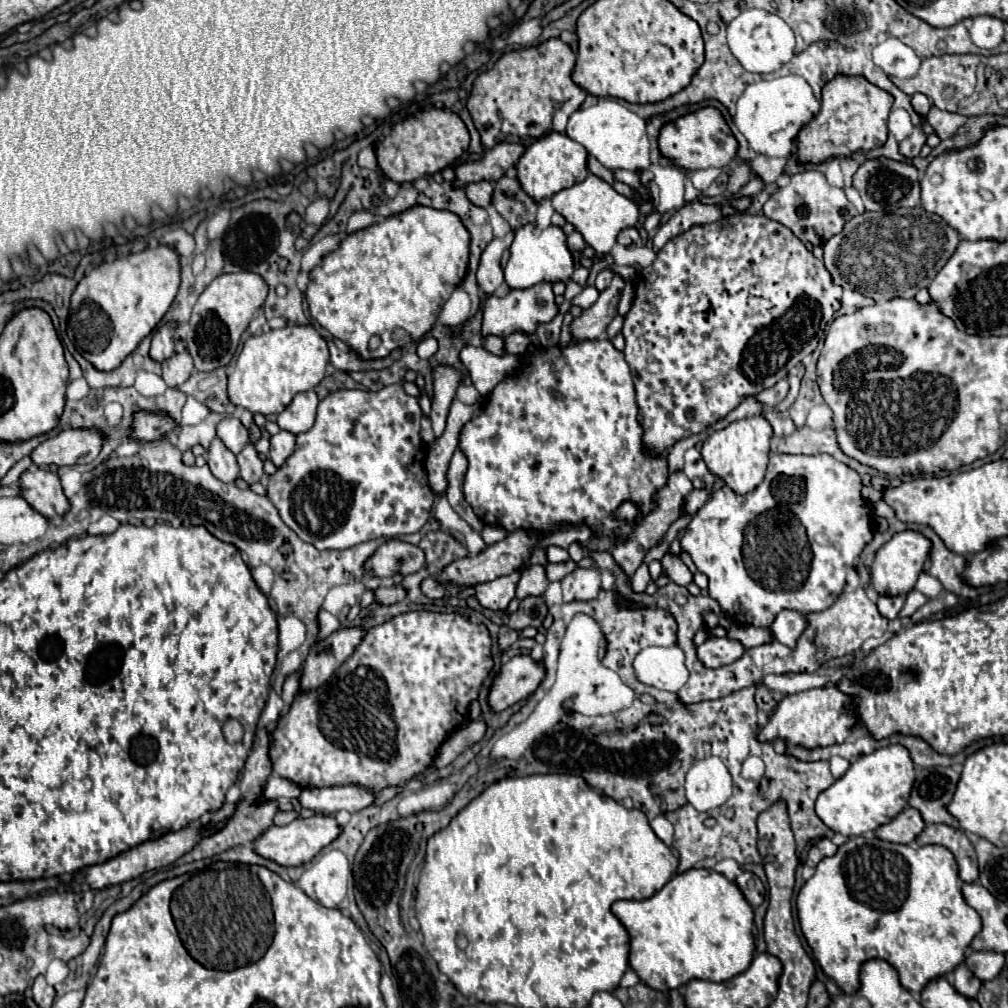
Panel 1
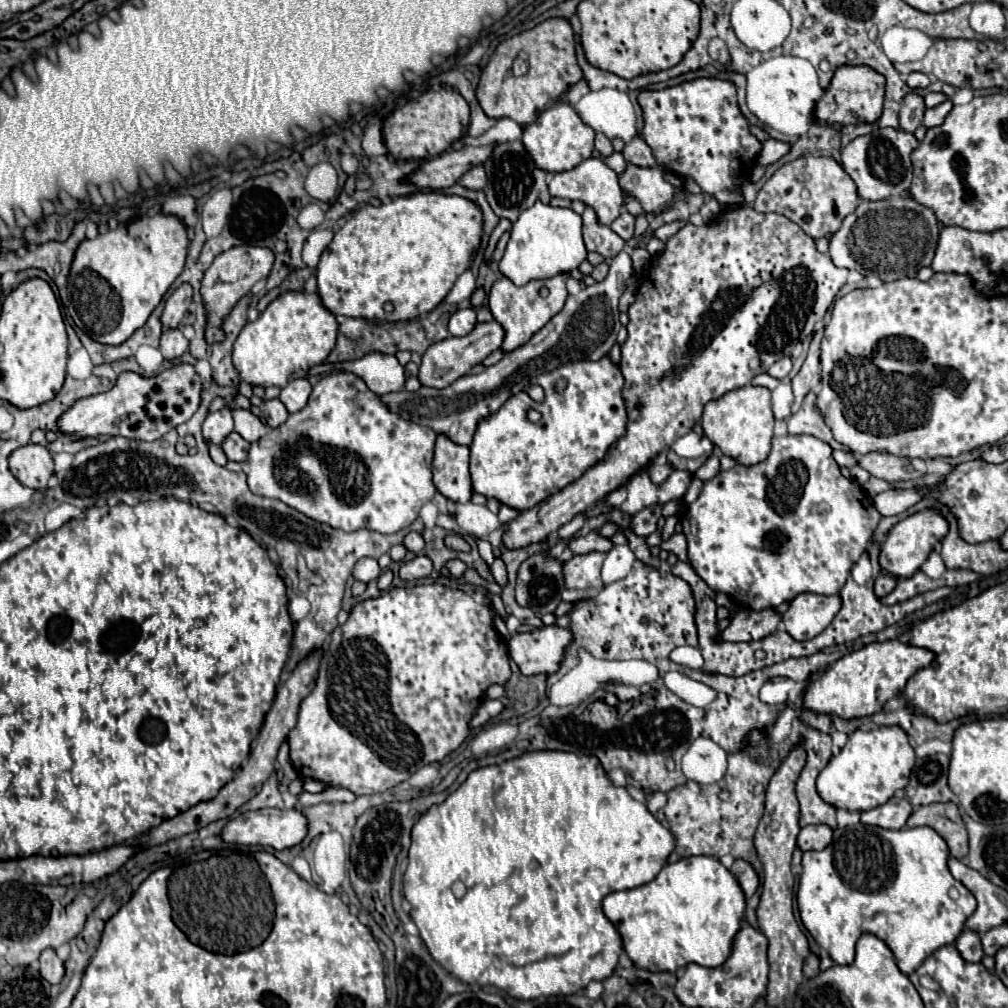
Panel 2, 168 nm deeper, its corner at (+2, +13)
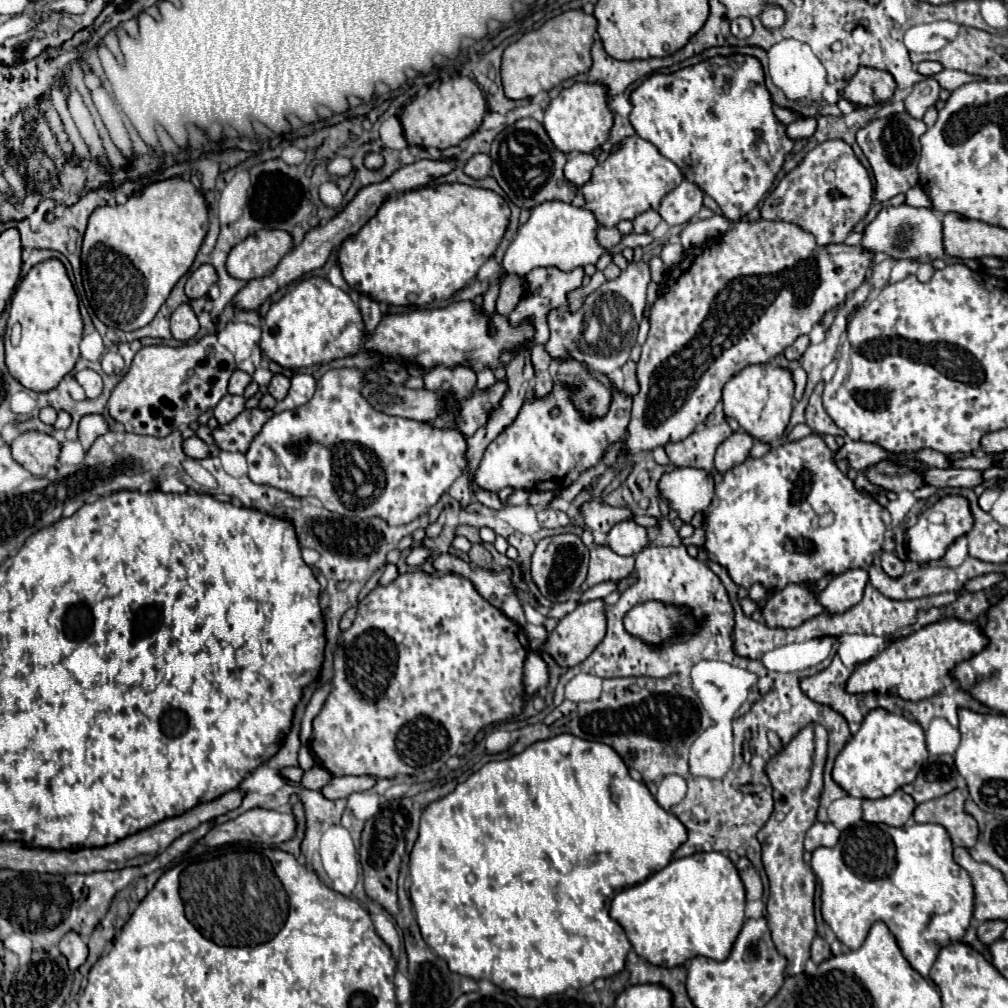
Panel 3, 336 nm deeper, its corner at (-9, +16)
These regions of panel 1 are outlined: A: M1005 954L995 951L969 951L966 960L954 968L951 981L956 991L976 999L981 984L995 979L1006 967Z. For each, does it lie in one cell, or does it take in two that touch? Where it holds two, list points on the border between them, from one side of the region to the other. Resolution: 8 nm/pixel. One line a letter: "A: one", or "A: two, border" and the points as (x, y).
A: two, border (964, 961), (966, 966), (982, 982)

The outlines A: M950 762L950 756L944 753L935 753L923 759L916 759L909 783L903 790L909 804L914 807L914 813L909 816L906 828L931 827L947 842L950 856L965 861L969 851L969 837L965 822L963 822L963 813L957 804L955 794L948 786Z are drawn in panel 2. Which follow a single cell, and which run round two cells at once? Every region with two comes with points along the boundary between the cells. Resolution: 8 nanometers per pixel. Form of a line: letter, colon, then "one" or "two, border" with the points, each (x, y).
A: two, border (956, 802), (931, 802), (921, 805), (914, 810)

